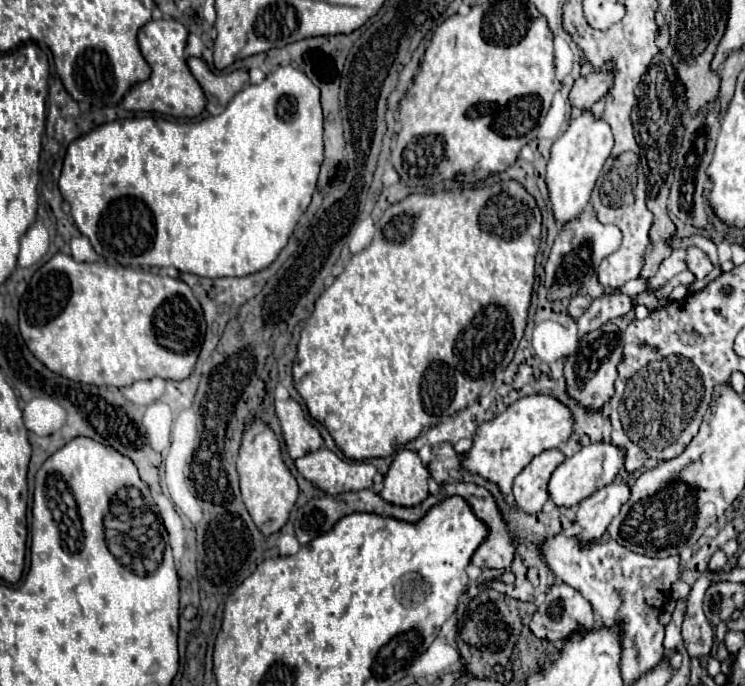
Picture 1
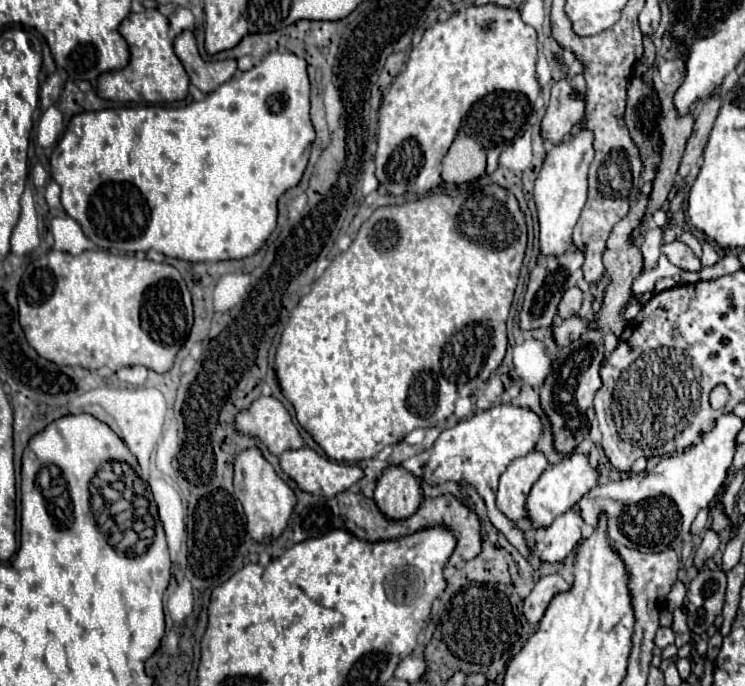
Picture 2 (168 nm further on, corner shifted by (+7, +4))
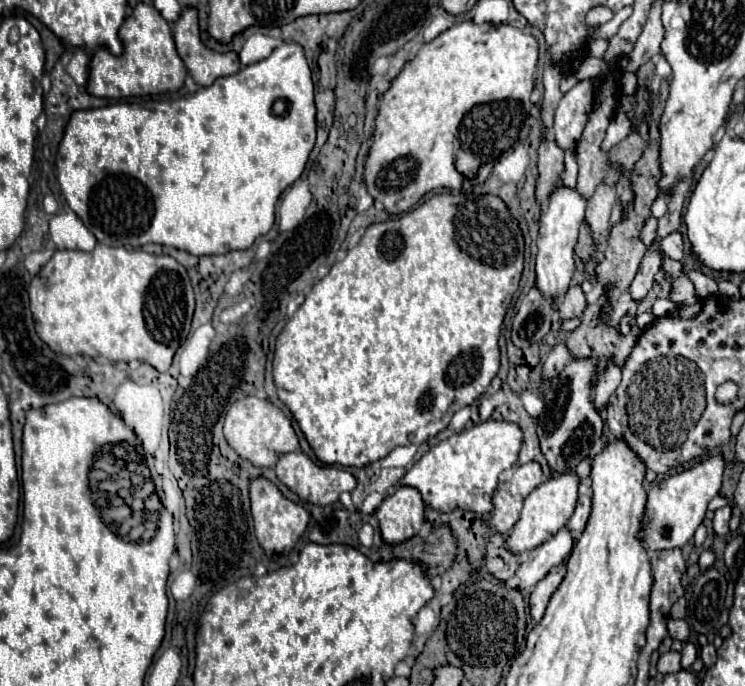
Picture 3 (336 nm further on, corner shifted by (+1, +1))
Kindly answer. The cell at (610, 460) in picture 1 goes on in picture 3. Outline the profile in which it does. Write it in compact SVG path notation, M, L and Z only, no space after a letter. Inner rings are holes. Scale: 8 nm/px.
M563 472L557 474L553 478L549 478L547 482L539 484L527 498L519 516L519 522L515 524L515 528L511 530L509 536L509 548L515 554L521 554L525 550L531 550L535 546L539 546L541 542L549 540L559 528L565 526L565 522L571 518L573 514L573 506L577 504L577 494L579 494L579 478L575 472Z

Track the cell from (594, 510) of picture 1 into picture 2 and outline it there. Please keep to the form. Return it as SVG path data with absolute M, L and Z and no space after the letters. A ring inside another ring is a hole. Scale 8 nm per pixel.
M575 509L557 517L551 527L545 529L545 537L535 543L535 557L541 563L559 563L563 561L581 541L581 525L579 513Z

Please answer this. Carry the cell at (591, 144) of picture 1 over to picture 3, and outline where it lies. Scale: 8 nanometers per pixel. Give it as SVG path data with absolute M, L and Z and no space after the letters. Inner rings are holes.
M559 182L553 194L549 196L547 206L541 210L535 272L537 272L537 288L547 298L559 298L569 288L569 282L575 272L573 248L577 244L579 224L585 220L585 206L587 206L587 200L575 188L567 188Z

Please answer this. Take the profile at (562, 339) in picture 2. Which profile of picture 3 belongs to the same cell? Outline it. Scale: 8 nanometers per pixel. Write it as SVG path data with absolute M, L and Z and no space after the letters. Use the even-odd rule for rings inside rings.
M557 344L551 348L551 352L547 354L545 362L543 362L543 376L549 380L553 376L557 376L569 362L571 362L573 354L569 354L569 350L565 350L565 344Z

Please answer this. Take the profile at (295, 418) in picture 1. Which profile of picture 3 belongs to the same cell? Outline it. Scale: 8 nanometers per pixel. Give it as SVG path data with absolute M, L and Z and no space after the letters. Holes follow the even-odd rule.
M257 396L241 398L229 408L225 416L223 432L229 446L239 456L251 460L255 466L275 466L281 454L299 450L299 438L291 426L291 420L285 416L285 412L273 406L269 400L261 400Z

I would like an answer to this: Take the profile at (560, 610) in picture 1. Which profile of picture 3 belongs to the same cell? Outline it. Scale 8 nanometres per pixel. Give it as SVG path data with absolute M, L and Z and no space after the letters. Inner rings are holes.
M551 570L531 592L531 598L529 598L529 612L533 616L535 622L539 622L545 614L545 608L549 604L549 598L553 596L553 592L557 590L557 586L563 582L563 574L561 570Z

